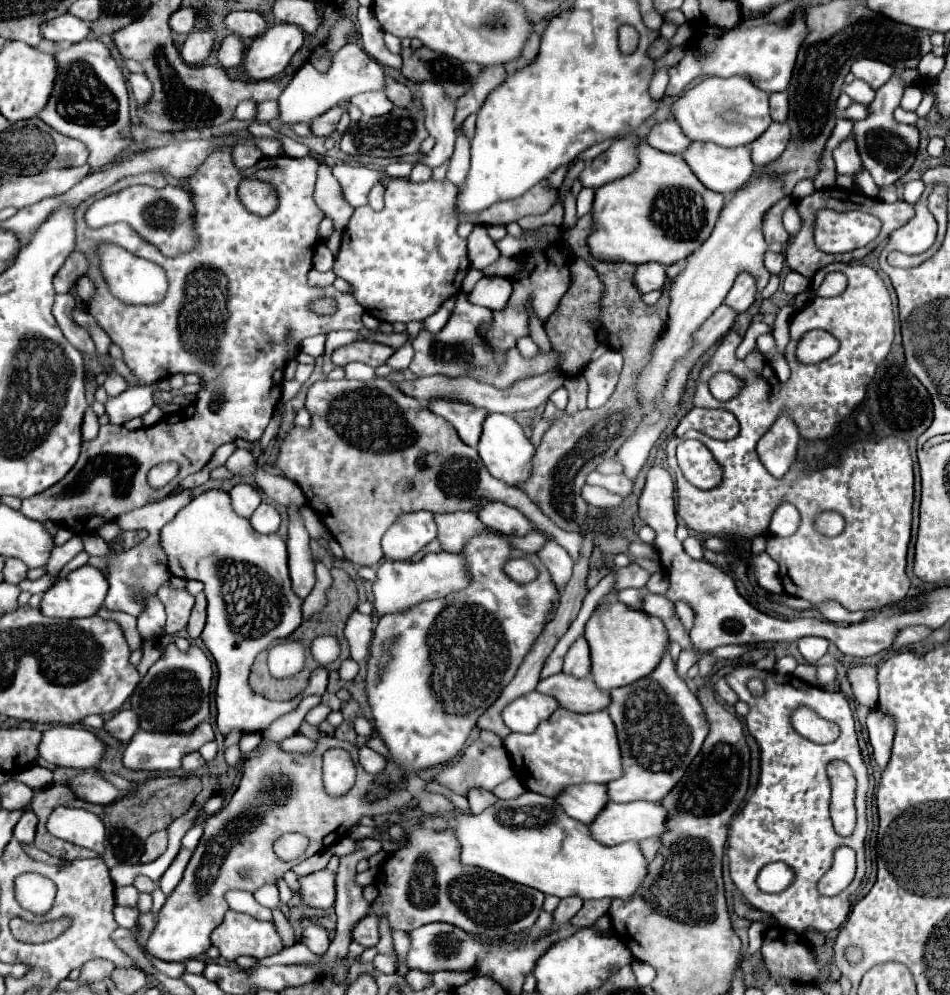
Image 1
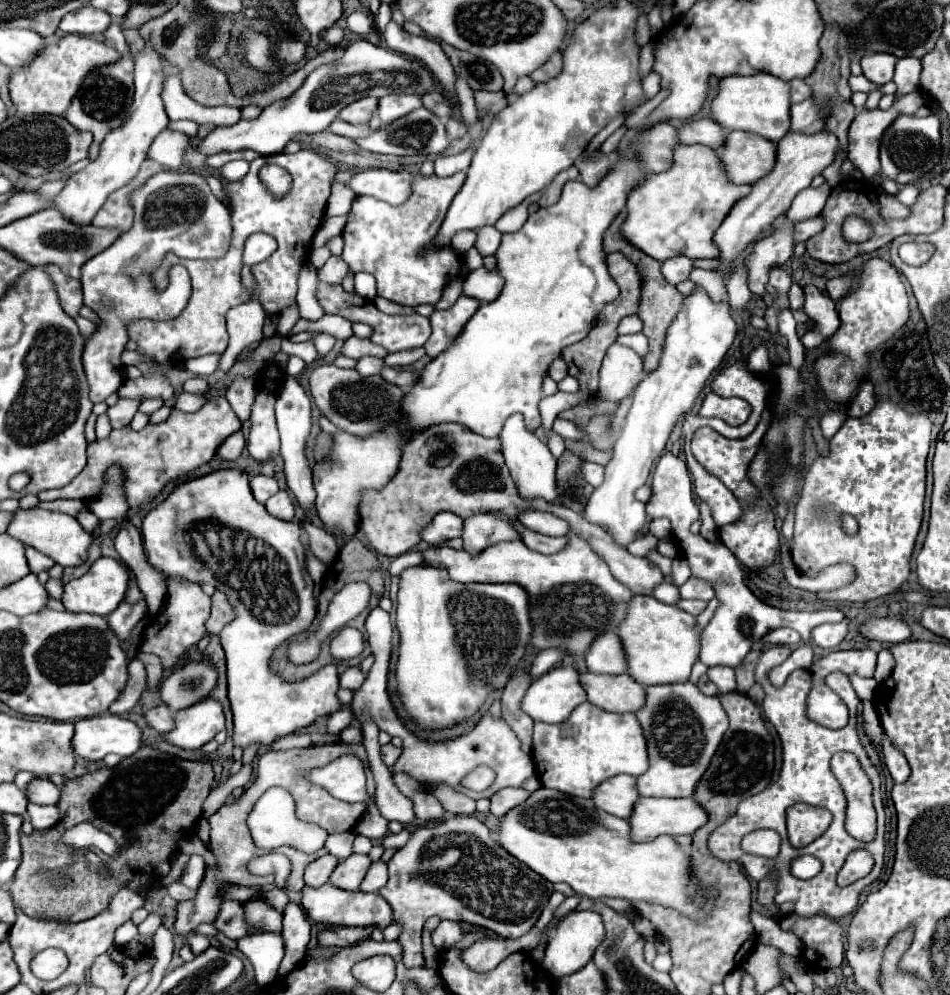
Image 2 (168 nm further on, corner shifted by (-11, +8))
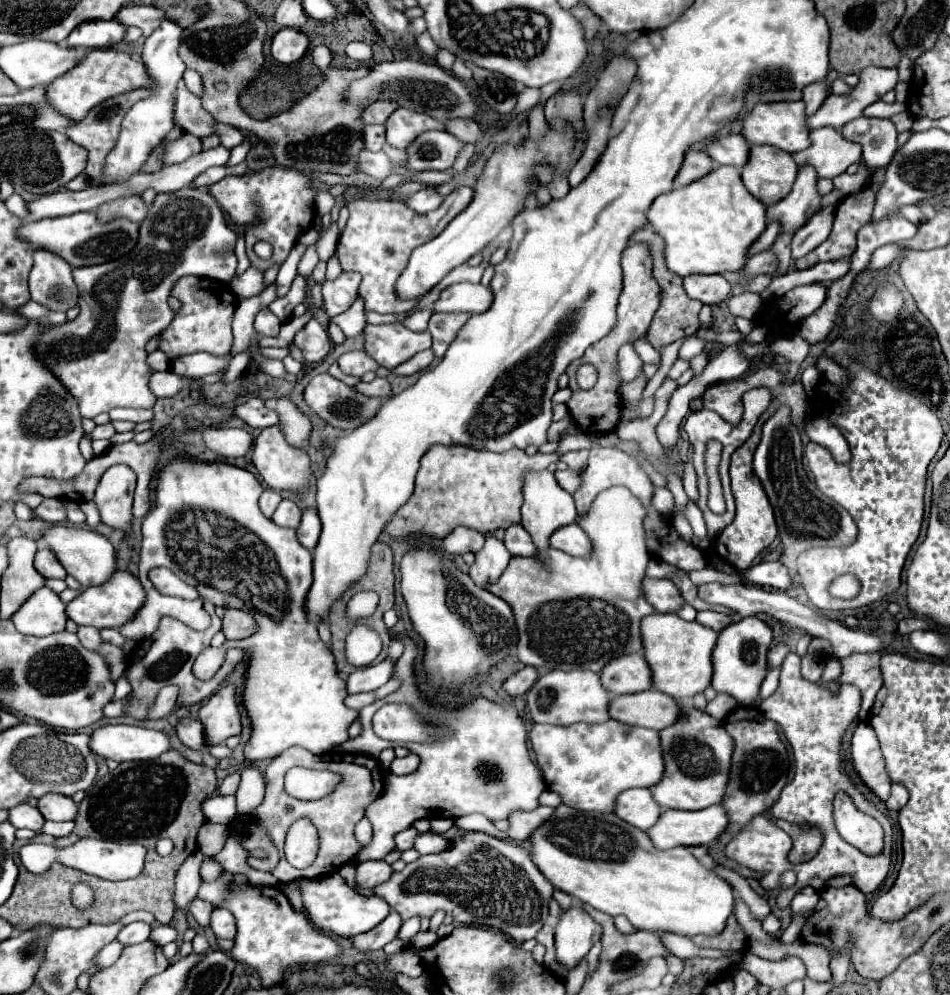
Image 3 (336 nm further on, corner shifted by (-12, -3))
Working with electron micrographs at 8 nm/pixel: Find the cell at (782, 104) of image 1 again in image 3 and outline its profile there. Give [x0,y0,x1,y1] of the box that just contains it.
[803,81,829,115]

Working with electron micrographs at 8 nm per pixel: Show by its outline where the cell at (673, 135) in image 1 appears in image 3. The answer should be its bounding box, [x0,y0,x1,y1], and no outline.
[707,135,751,167]

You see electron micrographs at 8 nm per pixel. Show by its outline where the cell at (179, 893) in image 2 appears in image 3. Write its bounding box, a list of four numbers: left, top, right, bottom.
[189,899,213,927]

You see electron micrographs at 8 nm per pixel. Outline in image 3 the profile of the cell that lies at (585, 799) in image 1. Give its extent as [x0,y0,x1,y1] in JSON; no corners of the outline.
[615,789,663,831]

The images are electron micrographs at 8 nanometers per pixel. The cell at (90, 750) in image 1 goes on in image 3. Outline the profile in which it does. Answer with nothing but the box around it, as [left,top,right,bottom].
[91,725,169,763]

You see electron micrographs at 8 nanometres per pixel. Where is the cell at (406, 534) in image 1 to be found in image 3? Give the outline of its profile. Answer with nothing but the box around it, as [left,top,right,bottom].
[443,527,485,553]

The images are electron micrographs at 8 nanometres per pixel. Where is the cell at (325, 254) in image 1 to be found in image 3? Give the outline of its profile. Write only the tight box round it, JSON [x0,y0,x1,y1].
[323,273,361,315]

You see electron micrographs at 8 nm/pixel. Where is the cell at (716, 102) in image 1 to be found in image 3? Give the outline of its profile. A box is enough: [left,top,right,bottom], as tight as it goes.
[743,101,811,153]

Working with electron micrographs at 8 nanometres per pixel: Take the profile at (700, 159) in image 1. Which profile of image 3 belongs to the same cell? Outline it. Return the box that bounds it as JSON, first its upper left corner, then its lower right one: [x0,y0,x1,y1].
[741,145,799,205]

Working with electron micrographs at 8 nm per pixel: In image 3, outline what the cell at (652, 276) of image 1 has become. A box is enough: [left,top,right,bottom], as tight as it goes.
[683,275,731,305]

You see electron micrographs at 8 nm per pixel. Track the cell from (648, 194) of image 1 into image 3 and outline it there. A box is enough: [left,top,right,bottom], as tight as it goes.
[647,167,767,277]

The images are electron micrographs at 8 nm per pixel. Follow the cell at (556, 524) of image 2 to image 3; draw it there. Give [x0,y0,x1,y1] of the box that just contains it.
[551,523,593,557]

